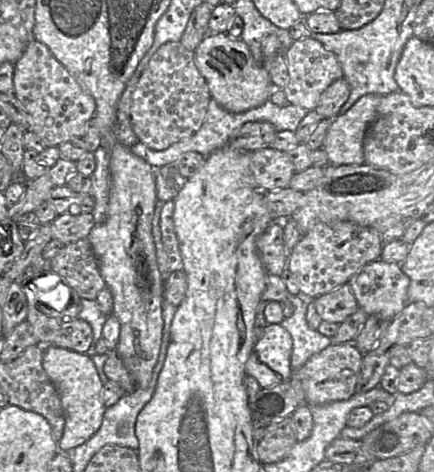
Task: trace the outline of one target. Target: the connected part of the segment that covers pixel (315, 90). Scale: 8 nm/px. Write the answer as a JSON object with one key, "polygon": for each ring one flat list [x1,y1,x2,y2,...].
{"polygon":[[313,38,294,41,285,52,285,59,289,71,289,81,283,89,286,98,290,104,301,106,308,111,315,110,322,93,333,82,344,77,336,55]]}

